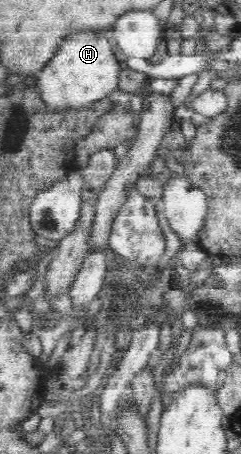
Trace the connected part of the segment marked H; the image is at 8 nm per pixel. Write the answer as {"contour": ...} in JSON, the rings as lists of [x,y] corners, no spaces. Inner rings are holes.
{"contour":[[[79,33],[62,42],[56,54],[31,81],[39,90],[43,104],[57,113],[79,111],[105,99],[119,86],[120,67],[113,53],[113,43],[103,34]]]}

